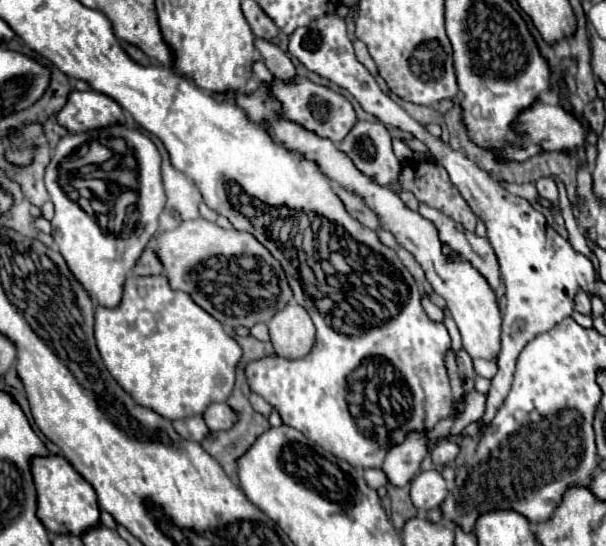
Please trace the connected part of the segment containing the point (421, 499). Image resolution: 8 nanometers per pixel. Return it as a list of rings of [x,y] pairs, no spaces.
[[[436,469],[424,471],[418,477],[414,477],[414,481],[412,481],[410,497],[418,511],[430,511],[434,507],[440,507],[442,501],[446,499],[446,495],[448,495],[446,481],[440,475],[440,471],[436,471]]]

